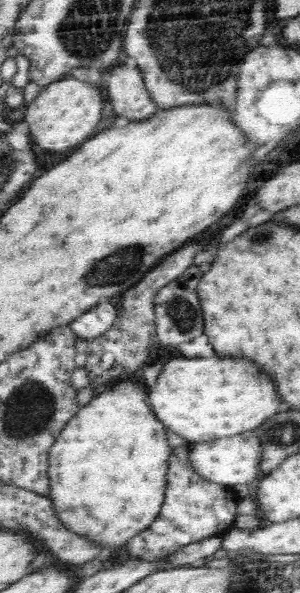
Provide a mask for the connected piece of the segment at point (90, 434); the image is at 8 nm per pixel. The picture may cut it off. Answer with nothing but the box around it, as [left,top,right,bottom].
[49,376,174,551]

